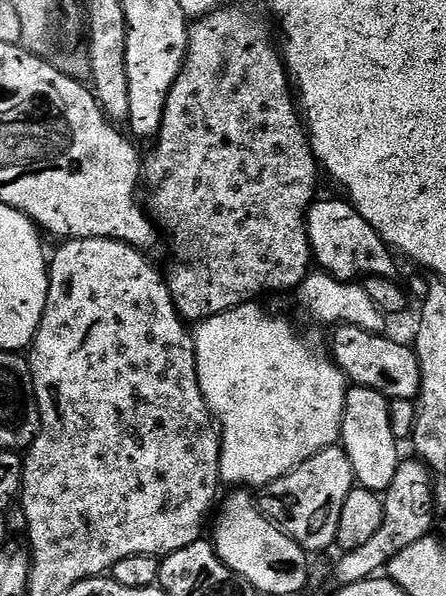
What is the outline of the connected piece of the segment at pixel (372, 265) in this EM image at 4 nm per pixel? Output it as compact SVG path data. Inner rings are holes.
M328 198L325 202L313 201L308 207L308 244L312 249L315 265L325 274L339 282L359 283L365 278L395 279L396 262L393 251L378 236L366 220L352 206L351 202Z

